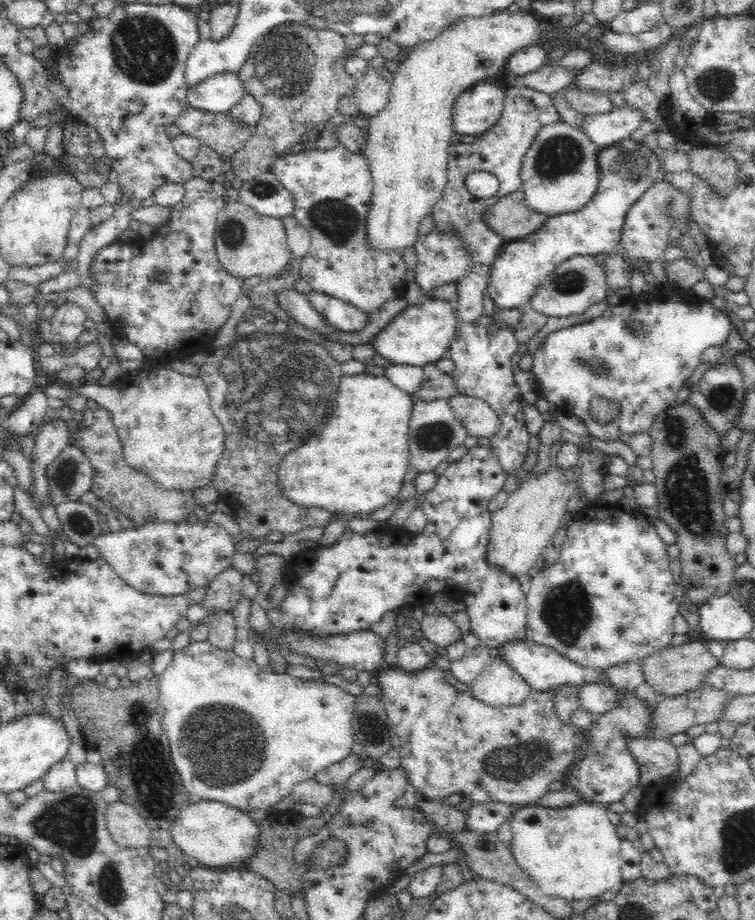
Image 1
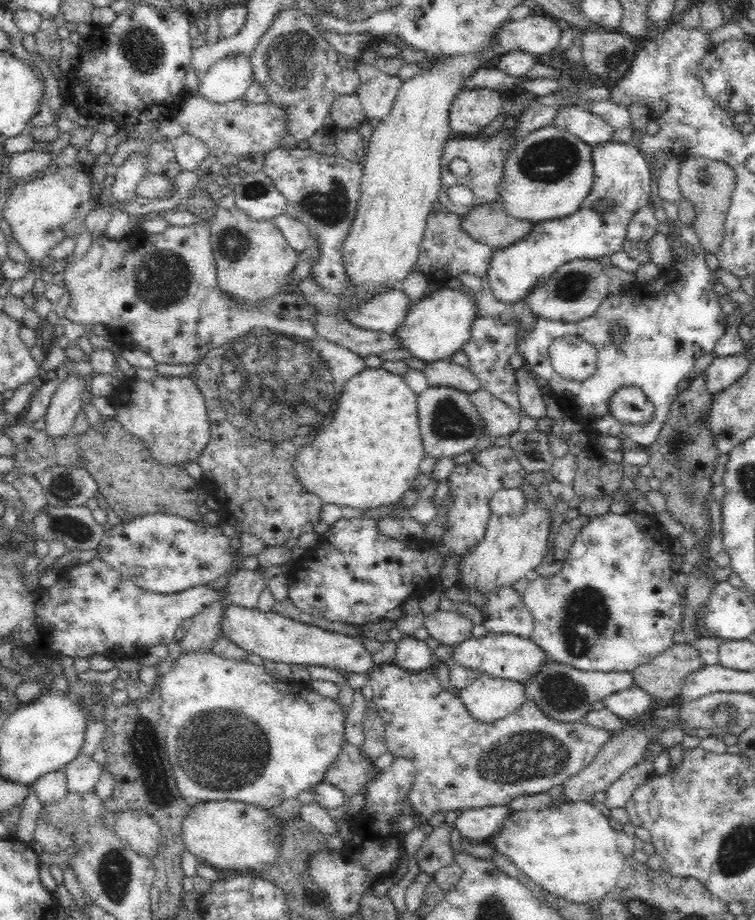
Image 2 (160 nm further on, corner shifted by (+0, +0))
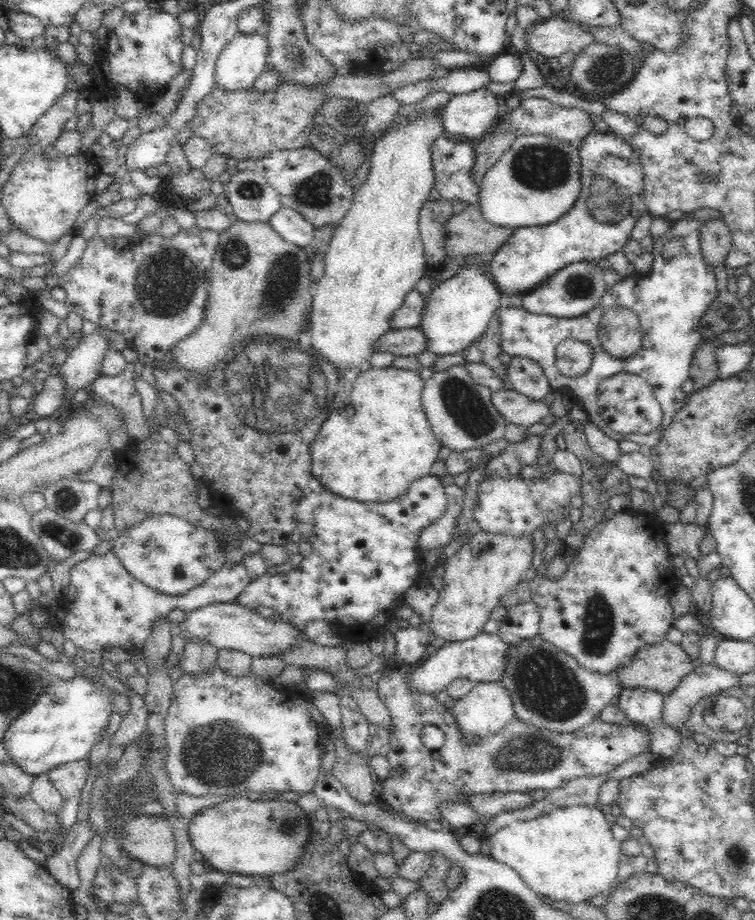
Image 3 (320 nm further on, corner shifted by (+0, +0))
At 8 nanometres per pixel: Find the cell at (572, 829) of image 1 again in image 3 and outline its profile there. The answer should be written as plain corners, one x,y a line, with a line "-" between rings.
588,805
560,807
530,820
514,821
498,830
496,834
492,834
487,842
490,844
490,856
511,866
528,888
548,896
549,899
568,904
584,902
610,888
617,876
622,854
621,844
615,840
611,825
606,821
606,811

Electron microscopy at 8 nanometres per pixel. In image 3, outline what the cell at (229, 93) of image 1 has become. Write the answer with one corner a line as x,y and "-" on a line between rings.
265,29
238,33
219,54
216,63
216,86
224,91
250,89
264,72
269,44

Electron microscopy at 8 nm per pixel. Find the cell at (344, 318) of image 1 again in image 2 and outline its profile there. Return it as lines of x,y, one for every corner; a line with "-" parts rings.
402,288
386,291
357,309
347,312
347,318
363,329
395,334
405,321
408,309
412,306

